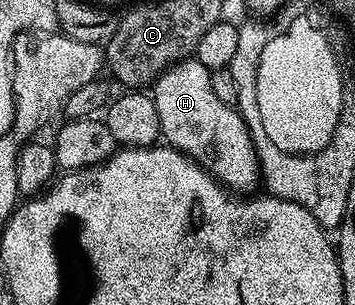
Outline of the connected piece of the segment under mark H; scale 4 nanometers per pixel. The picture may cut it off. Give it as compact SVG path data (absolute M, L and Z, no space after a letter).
M190 56L168 67L155 79L153 97L157 104L159 133L166 145L190 156L198 166L208 170L221 185L226 186L236 195L250 195L254 191L251 189L255 185L257 187L260 185L259 157L251 139L251 132L247 129L246 120L235 106L217 100L217 95L213 92L213 84L211 83L211 71L205 68L205 64L201 64L196 58Z

